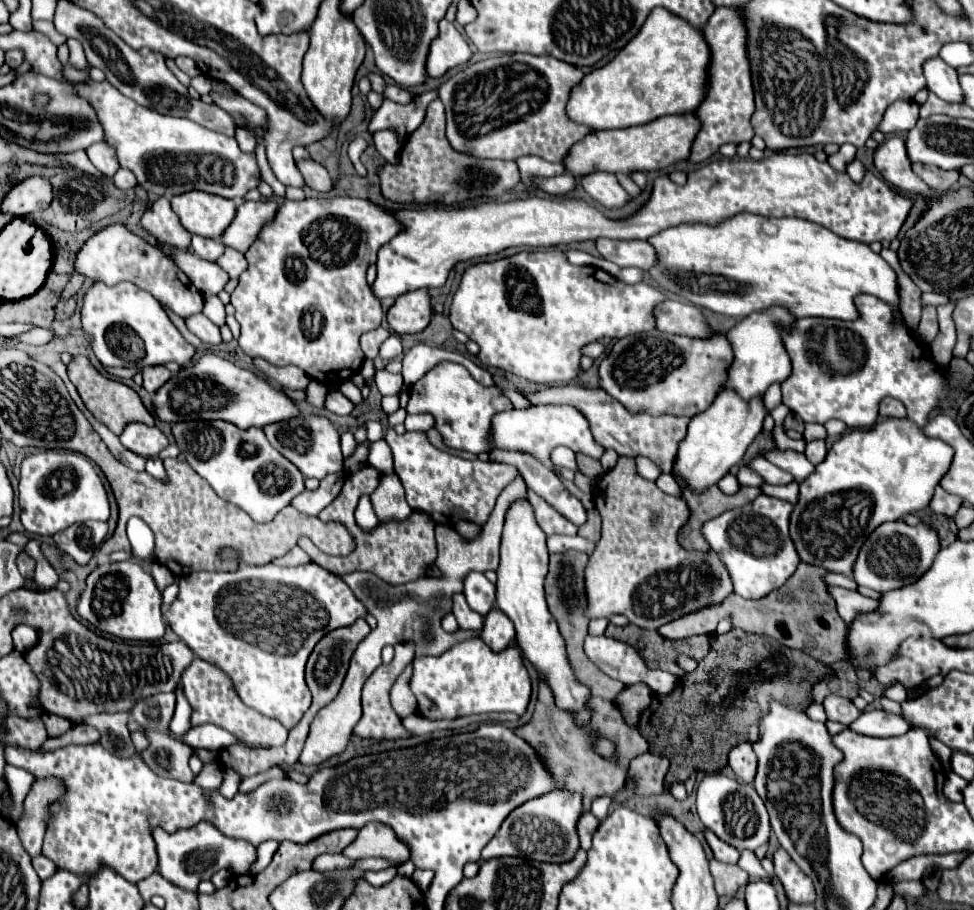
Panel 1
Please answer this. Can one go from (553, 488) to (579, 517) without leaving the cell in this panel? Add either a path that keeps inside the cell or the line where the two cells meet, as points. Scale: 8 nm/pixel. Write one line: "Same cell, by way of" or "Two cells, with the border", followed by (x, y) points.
Same cell, by way of (564, 505)

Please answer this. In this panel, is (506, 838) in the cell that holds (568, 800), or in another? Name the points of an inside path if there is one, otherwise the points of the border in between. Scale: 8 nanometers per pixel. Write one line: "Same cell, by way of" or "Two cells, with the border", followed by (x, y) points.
Same cell, by way of (563, 810), (515, 815), (505, 826)

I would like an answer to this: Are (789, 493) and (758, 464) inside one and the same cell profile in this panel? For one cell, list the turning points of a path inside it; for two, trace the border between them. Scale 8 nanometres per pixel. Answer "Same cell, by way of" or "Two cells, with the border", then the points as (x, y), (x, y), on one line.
Two cells, with the border (765, 482), (776, 486), (788, 485), (792, 482), (796, 482)

